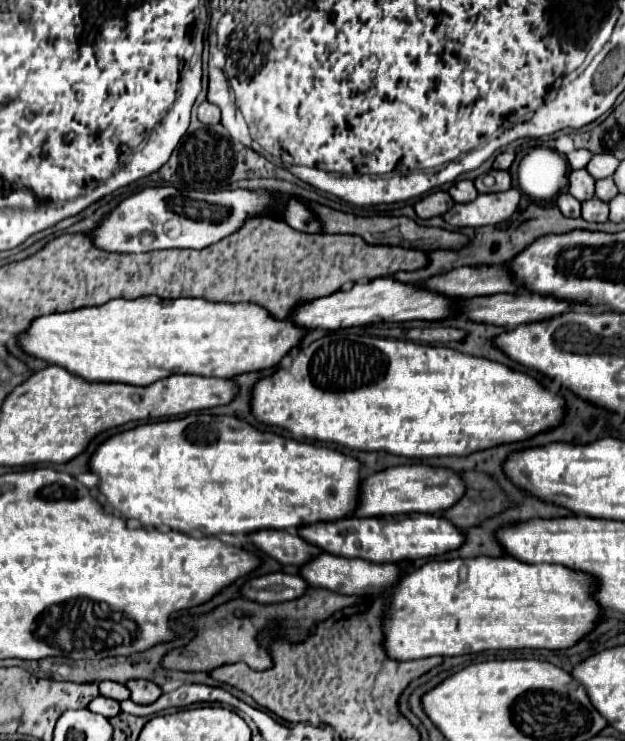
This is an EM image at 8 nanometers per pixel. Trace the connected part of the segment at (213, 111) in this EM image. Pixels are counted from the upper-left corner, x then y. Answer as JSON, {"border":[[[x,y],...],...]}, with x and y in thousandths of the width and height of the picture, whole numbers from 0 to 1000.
{"border":[[[323,138],[317,143],[317,162],[326,167],[349,167],[352,165],[352,146],[336,138]]]}

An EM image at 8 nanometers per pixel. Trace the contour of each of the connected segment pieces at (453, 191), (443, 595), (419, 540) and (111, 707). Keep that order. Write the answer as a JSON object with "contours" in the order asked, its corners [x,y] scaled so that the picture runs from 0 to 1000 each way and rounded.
{"contours":[[[[733,243],[720,251],[717,262],[726,267],[726,273],[755,273],[765,265],[765,256],[758,254],[755,243]]],[[[765,750],[765,753],[749,753],[749,756],[691,756],[678,761],[672,769],[662,769],[650,777],[643,777],[640,788],[630,796],[621,796],[627,802],[627,818],[618,823],[618,839],[614,839],[614,856],[618,856],[618,883],[630,891],[669,891],[669,888],[688,888],[688,885],[739,885],[739,883],[762,883],[762,880],[778,880],[778,877],[832,877],[832,874],[851,874],[851,877],[902,877],[928,866],[934,858],[941,858],[954,842],[963,837],[963,821],[950,810],[950,794],[947,788],[950,780],[938,772],[922,772],[912,767],[902,767],[896,761],[838,761],[826,753],[816,750]]],[[[637,694],[637,696],[598,696],[598,699],[550,699],[541,704],[512,704],[486,710],[477,721],[515,740],[525,748],[550,753],[582,753],[592,758],[646,758],[704,750],[723,745],[742,734],[742,721],[720,702],[698,694]]],[[[157,939],[141,950],[141,958],[154,961],[154,964],[163,964],[170,969],[179,969],[179,966],[186,966],[192,961],[192,950],[186,945],[179,945],[179,942]]]]}

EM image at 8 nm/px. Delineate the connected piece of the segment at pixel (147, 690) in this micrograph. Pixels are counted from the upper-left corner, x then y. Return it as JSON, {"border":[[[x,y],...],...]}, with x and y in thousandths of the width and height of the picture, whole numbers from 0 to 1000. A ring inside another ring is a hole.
{"border":[[[205,918],[202,928],[218,950],[243,950],[259,937],[259,931],[240,918]]]}

